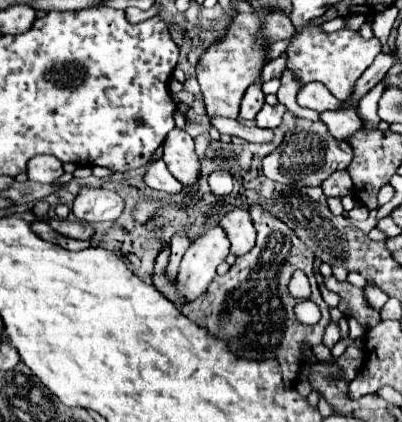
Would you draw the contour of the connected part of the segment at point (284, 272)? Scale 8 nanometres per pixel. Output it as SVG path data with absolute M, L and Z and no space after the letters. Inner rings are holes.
M252 203L250 215L254 219L254 227L258 231L256 245L250 253L236 259L236 263L230 267L226 275L216 275L210 283L208 291L198 297L196 301L182 307L182 313L198 323L200 327L206 327L220 339L228 339L232 349L248 359L276 359L282 367L284 383L292 387L298 379L300 365L304 361L300 343L308 343L308 347L314 347L322 341L324 329L330 323L328 305L324 303L316 279L312 275L312 261L314 253L296 237L296 233L278 217L274 217L270 211L266 211L262 205ZM300 269L308 275L312 285L312 301L322 311L322 319L316 325L302 325L294 315L294 305L298 299L294 299L288 293L288 279L292 273Z

